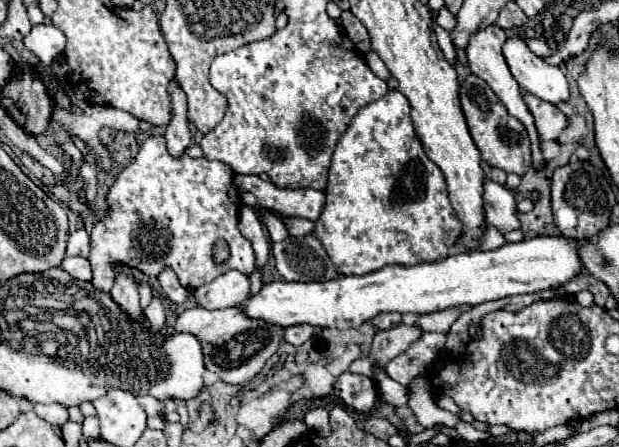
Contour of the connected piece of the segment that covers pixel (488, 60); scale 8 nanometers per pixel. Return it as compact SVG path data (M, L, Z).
M491 25L491 27L487 27L487 29L481 29L479 33L475 33L475 37L471 37L471 41L469 41L469 45L467 45L467 57L469 57L469 69L477 75L477 77L481 77L483 81L487 81L487 85L495 91L495 95L501 99L501 103L507 107L507 111L513 115L513 117L517 117L523 125L525 125L525 129L527 129L527 133L529 133L529 139L531 139L531 151L533 151L533 167L537 169L537 171L543 171L545 169L545 159L543 159L543 155L541 155L541 149L539 149L539 133L537 133L537 129L535 129L535 123L533 123L533 115L529 113L529 109L527 109L527 105L525 105L525 101L523 101L523 91L521 91L521 87L519 87L519 83L515 81L515 77L511 75L511 71L509 71L509 65L507 65L507 61L505 61L505 57L503 57L503 43L507 41L507 35L505 35L505 31L501 29L501 27L497 27L497 25Z

